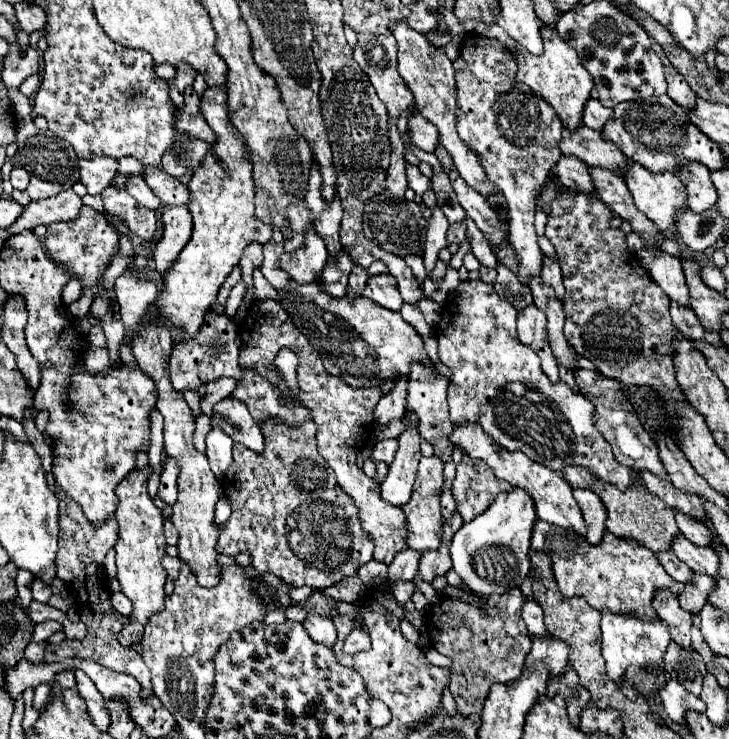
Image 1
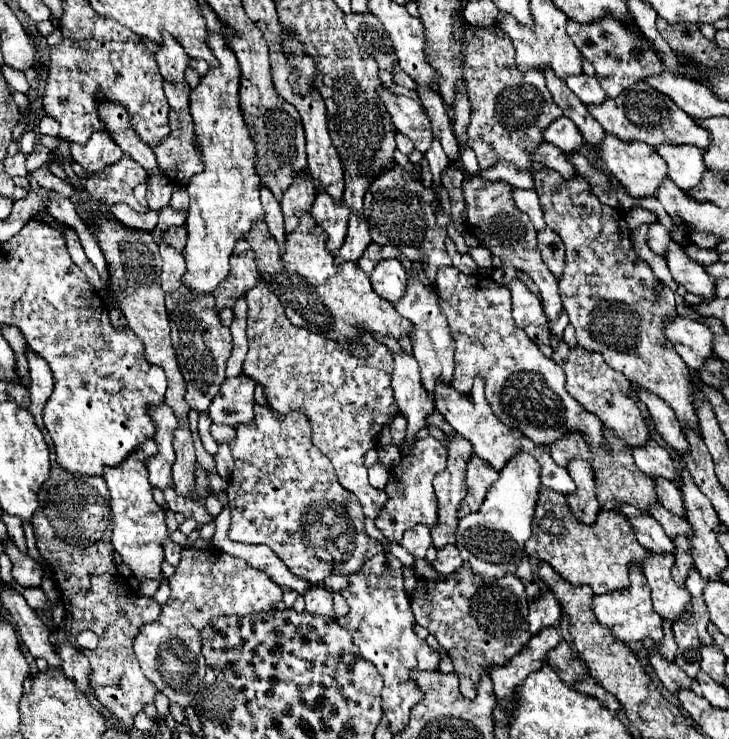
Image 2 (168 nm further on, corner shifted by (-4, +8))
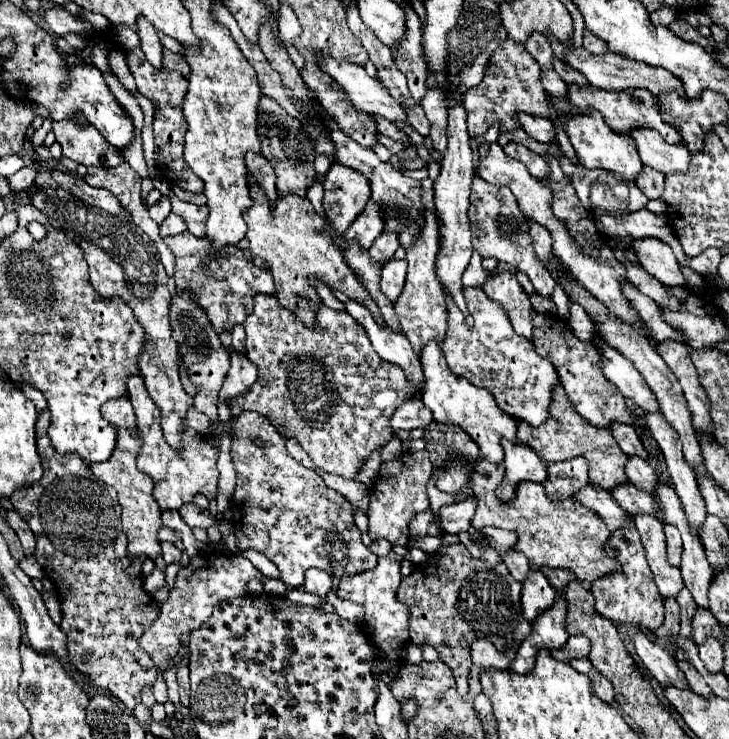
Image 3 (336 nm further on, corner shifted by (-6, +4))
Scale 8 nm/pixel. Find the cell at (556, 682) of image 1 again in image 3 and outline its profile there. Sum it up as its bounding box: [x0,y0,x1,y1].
[551,634,589,662]

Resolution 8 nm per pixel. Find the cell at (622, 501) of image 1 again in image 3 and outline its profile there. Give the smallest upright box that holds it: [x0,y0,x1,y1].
[517,384,627,490]

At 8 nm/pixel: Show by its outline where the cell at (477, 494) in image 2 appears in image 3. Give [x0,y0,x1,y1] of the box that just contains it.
[439,500,475,534]

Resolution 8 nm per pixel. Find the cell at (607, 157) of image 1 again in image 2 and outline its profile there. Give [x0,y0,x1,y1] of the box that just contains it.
[543,116,583,152]

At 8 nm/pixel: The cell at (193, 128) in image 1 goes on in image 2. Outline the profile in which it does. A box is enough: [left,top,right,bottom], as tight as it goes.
[153,68,203,186]

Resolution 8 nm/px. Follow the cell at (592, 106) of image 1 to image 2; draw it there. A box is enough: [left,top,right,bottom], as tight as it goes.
[565,74,605,106]

